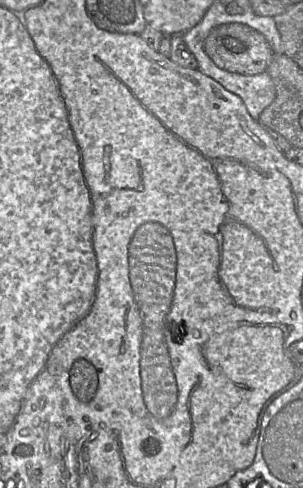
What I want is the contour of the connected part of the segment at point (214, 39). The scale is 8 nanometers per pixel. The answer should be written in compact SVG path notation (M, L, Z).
M225 23L214 27L204 41L204 50L219 68L243 75L265 72L274 55L265 36L242 23Z

